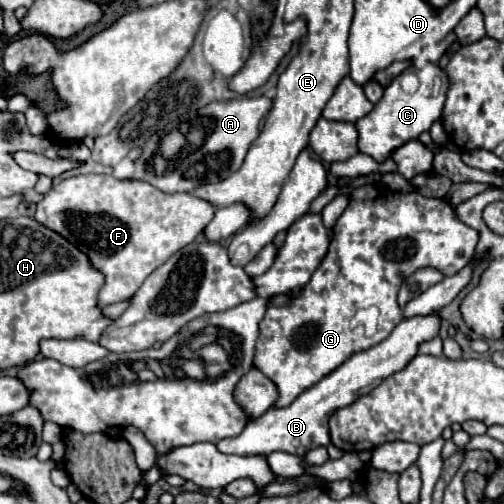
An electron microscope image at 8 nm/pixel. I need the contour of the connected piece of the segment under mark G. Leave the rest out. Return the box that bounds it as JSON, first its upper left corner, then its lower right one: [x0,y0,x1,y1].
[254,184,480,406]

